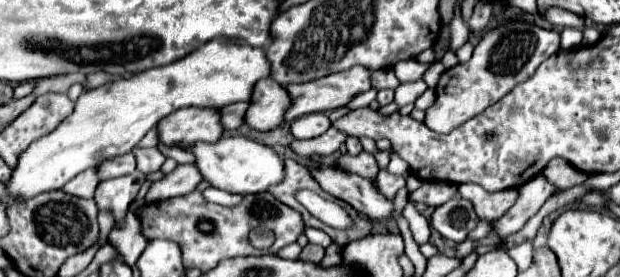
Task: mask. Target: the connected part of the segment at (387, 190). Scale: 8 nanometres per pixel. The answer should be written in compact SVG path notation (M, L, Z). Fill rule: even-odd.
M379 171L379 175L377 175L377 187L379 187L379 191L385 195L385 197L389 197L389 199L393 199L395 197L395 193L401 189L401 187L405 187L405 177L403 175L391 175L389 171Z

